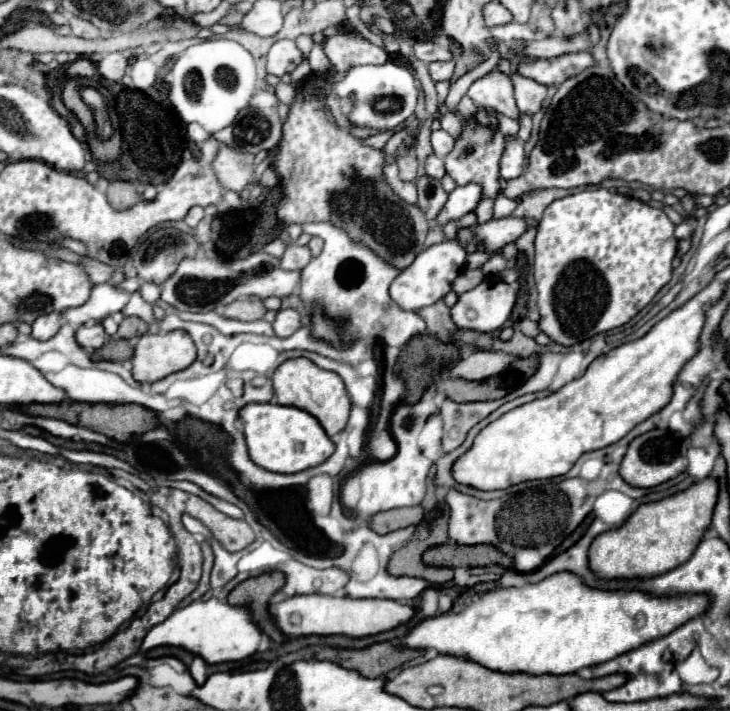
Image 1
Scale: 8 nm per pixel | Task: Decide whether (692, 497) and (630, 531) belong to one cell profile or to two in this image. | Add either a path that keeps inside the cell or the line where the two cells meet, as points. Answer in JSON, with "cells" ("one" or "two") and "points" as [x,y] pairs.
{"cells":"one","points":[[636,519]]}

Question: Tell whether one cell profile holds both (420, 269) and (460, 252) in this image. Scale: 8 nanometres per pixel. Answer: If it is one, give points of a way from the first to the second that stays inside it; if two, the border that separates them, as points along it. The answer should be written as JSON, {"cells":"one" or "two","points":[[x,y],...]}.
{"cells":"one","points":[[440,261]]}

